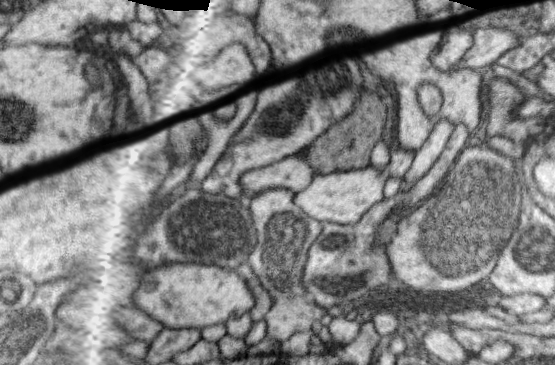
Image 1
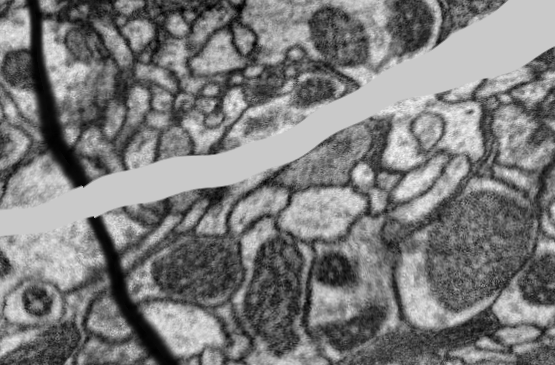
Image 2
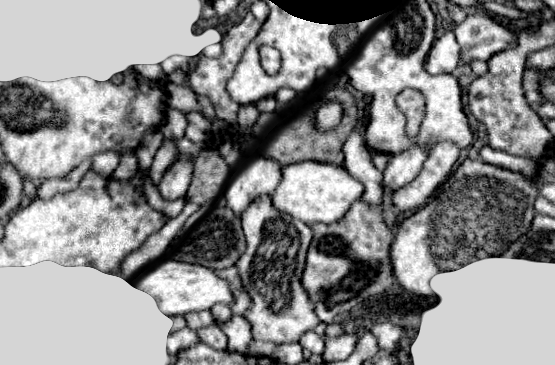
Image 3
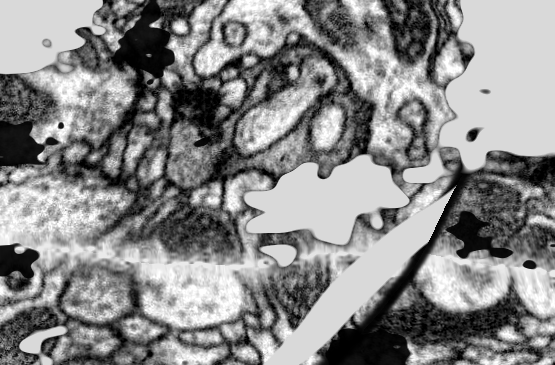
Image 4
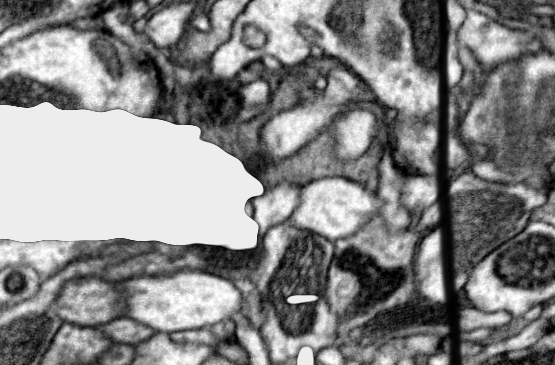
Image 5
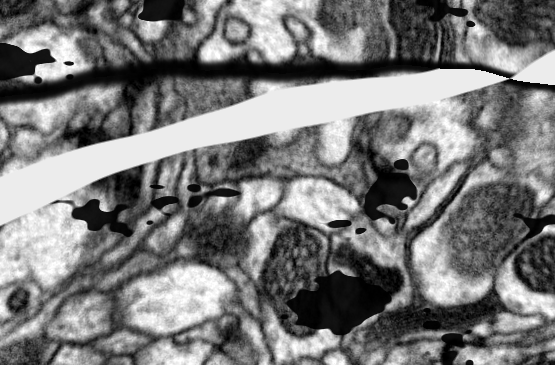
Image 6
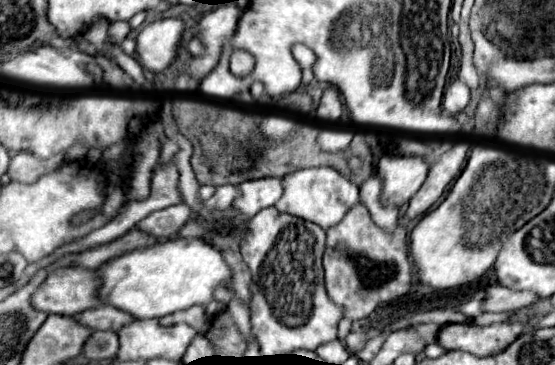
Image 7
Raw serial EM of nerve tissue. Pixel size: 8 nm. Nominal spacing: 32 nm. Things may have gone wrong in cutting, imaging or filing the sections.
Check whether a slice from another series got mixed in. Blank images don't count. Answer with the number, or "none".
none

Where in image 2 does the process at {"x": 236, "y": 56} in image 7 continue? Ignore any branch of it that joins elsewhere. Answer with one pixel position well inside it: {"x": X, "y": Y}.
{"x": 245, "y": 39}

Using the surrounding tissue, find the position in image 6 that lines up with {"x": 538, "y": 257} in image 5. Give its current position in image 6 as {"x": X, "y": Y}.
{"x": 554, "y": 261}

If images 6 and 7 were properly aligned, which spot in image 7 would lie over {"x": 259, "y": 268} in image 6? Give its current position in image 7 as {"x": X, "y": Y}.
{"x": 259, "y": 258}

